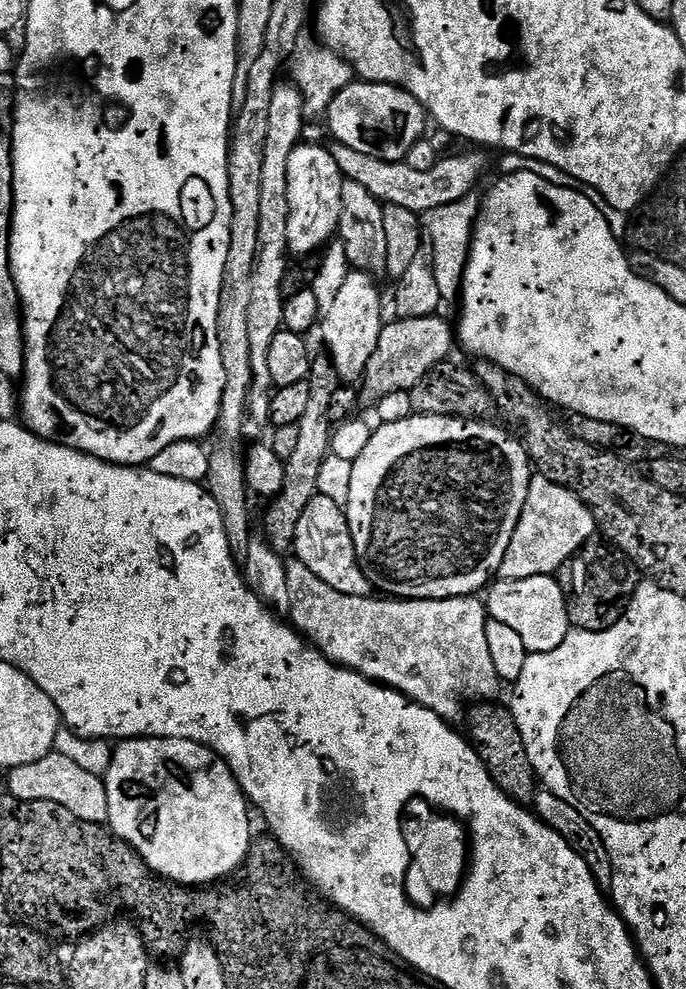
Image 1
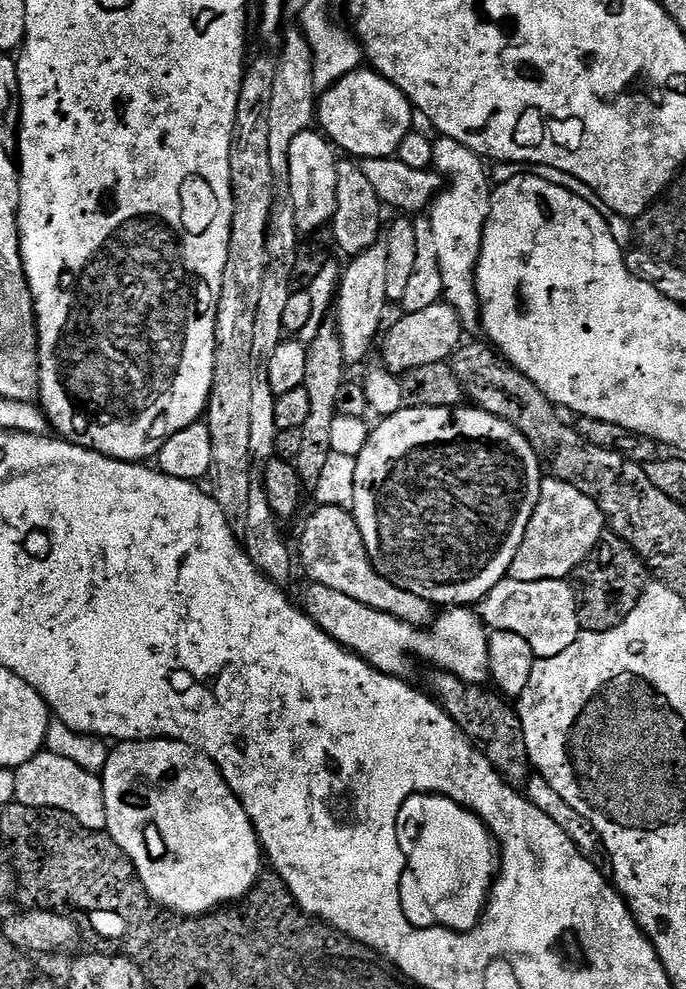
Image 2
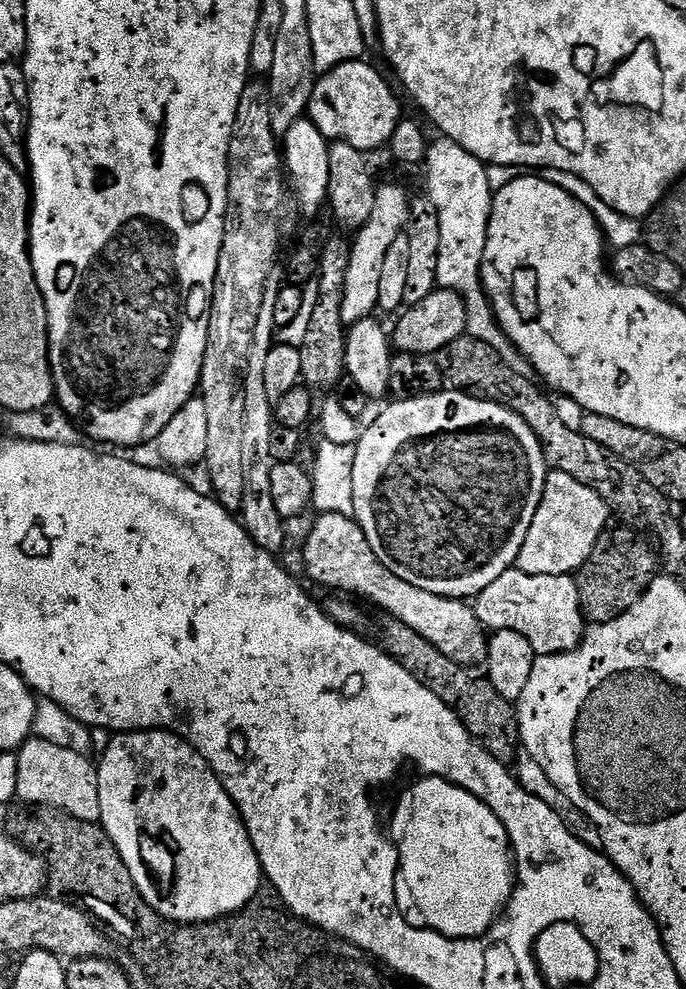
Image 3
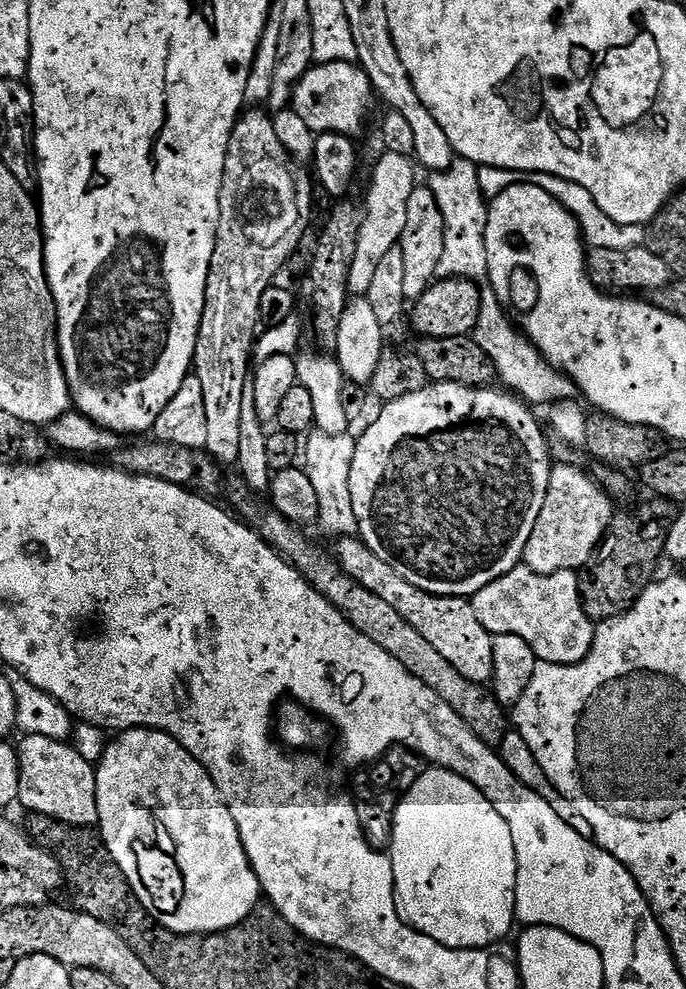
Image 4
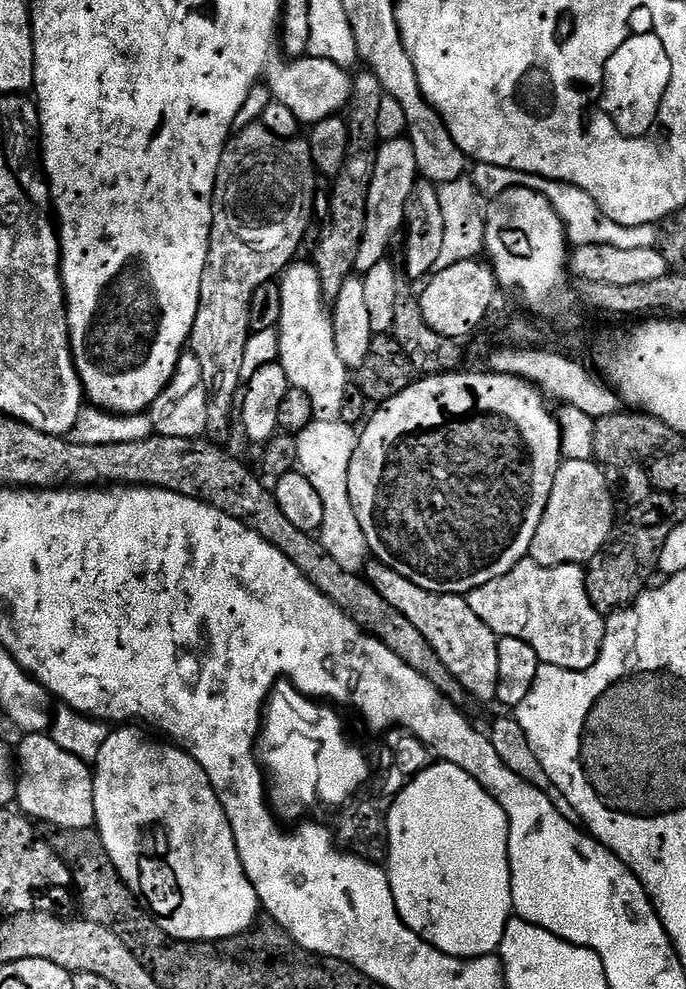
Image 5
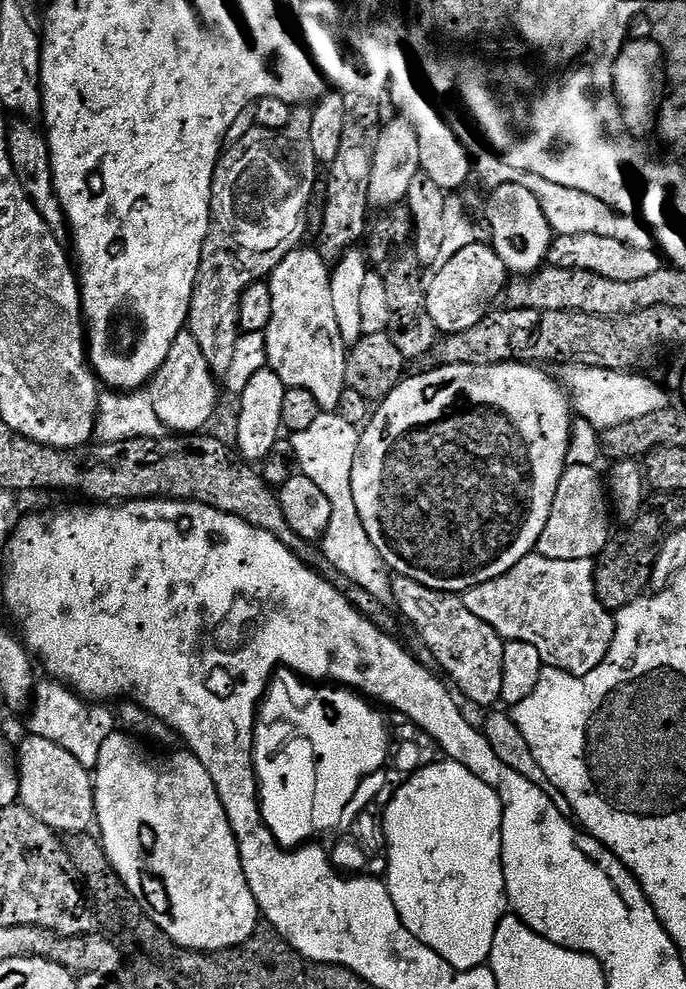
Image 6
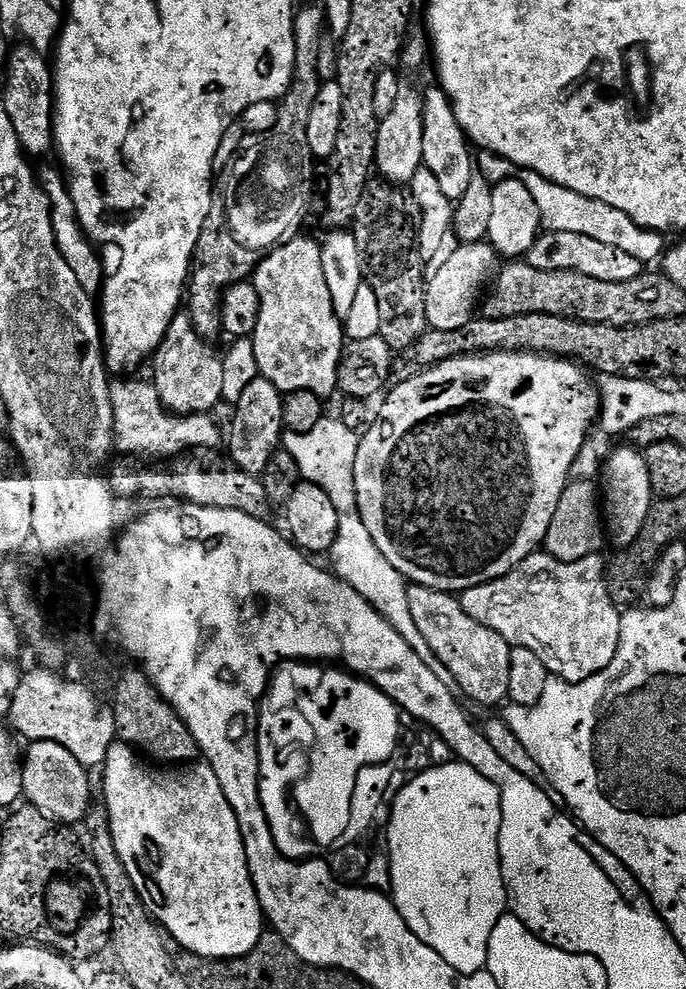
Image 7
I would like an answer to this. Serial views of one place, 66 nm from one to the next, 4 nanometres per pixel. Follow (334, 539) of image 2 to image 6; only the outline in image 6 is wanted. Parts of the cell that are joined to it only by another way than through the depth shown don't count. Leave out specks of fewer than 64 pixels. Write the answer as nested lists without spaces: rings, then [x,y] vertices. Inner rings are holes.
[[[393,575],[391,581],[391,603],[396,604],[395,611],[400,611],[416,627],[416,632],[420,635],[419,643],[428,648],[430,654],[434,654],[439,671],[451,681],[454,688],[456,683],[455,691],[485,710],[499,705],[505,640],[490,626],[486,626],[482,618],[474,618],[474,614],[466,610],[459,595],[430,590],[422,586],[422,582],[414,582],[414,578],[405,576]]]

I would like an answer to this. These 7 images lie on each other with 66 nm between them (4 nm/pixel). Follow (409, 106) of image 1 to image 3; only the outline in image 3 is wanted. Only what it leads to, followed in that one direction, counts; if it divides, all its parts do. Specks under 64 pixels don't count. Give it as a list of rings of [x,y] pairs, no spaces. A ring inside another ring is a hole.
[[[363,59],[351,60],[334,71],[321,75],[312,91],[306,116],[314,122],[314,126],[318,126],[318,130],[328,141],[349,144],[362,153],[372,154],[375,148],[383,149],[392,141],[392,135],[400,125],[402,113],[400,102],[392,93],[391,86],[370,65],[364,63]]]

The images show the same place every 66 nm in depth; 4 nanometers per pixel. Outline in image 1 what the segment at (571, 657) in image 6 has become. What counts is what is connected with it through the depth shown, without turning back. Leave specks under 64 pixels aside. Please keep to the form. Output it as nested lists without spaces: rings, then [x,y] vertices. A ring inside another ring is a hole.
[[[555,575],[521,580],[497,579],[487,592],[486,607],[489,617],[511,626],[521,636],[522,646],[526,646],[529,654],[558,650],[558,646],[562,646],[562,642],[568,637],[570,625],[566,598]]]

